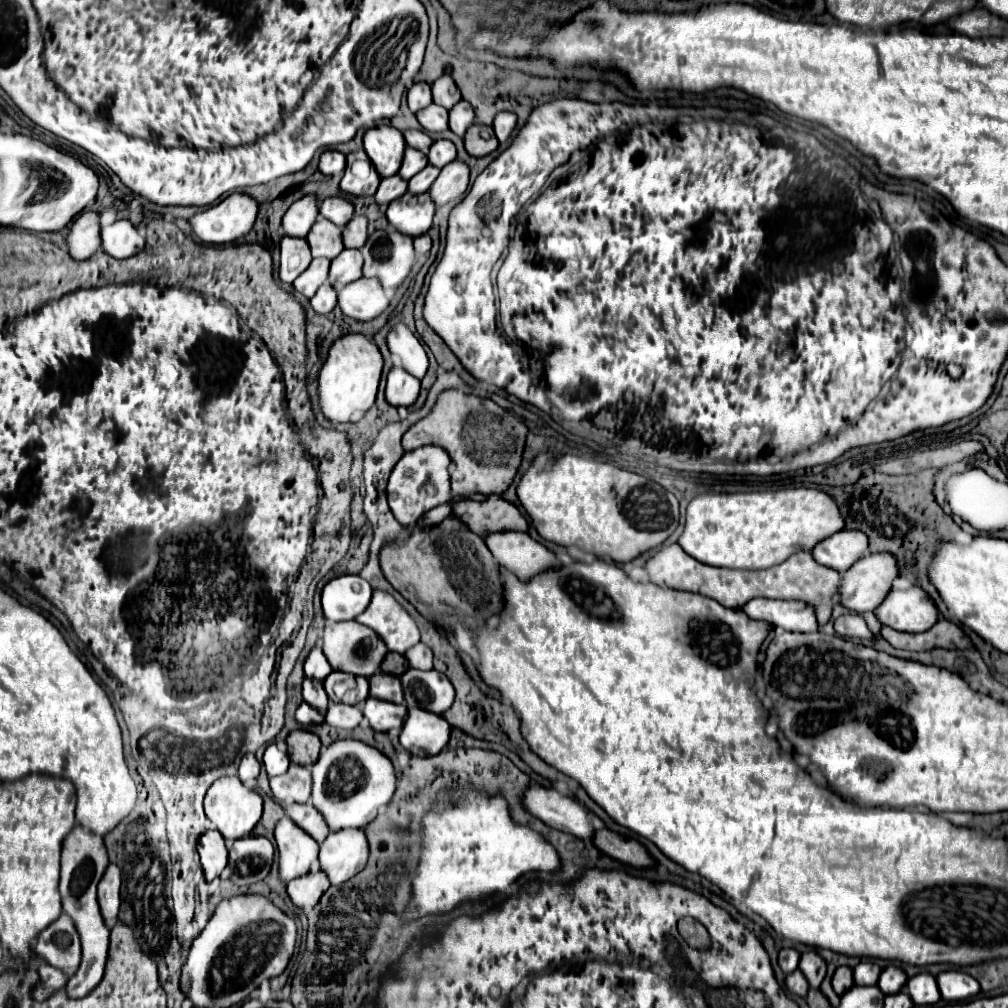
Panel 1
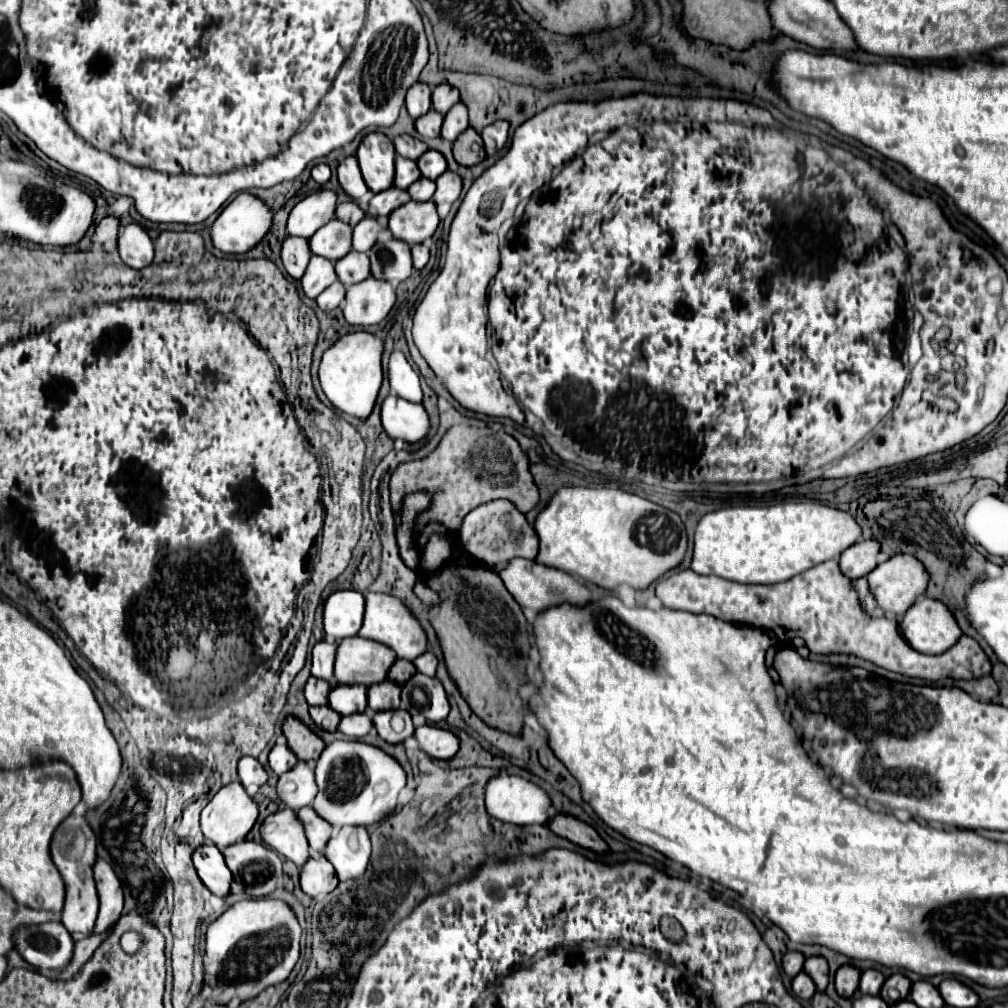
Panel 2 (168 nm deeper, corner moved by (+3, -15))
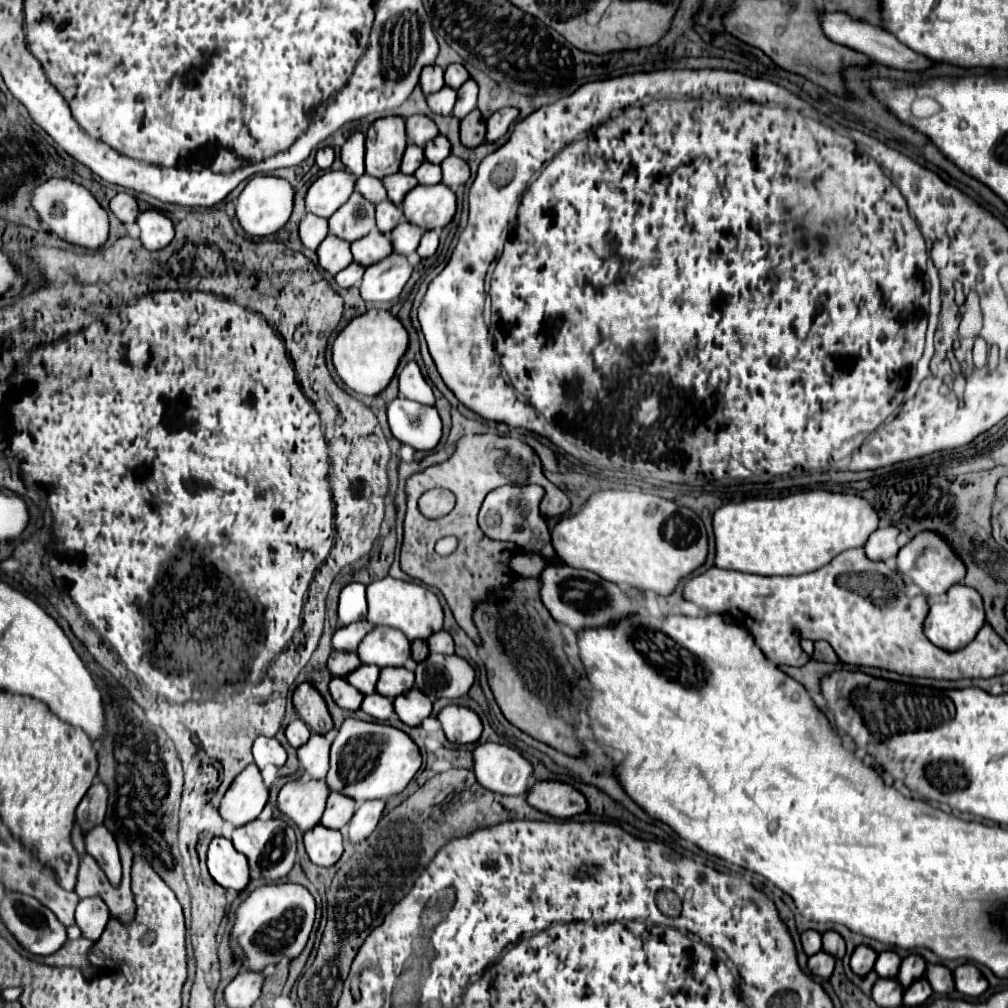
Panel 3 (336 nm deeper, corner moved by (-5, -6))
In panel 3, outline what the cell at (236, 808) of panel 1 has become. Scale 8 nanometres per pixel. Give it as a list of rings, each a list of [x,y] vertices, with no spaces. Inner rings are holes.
[[[249,764],[229,786],[225,798],[221,800],[221,816],[233,826],[251,822],[261,814],[269,798],[269,788],[265,786],[261,772],[255,764]]]

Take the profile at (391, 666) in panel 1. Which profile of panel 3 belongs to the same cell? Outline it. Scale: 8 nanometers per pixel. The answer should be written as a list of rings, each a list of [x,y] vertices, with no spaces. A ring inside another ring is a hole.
[[[415,640],[415,642],[411,642],[411,658],[413,658],[415,662],[425,660],[427,656],[429,656],[429,646],[427,646],[425,640]]]

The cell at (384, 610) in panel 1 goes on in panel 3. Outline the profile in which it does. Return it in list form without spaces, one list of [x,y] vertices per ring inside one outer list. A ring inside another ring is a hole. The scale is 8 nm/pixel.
[[[391,576],[375,580],[367,586],[367,604],[369,604],[369,614],[367,614],[369,622],[375,622],[377,626],[381,624],[393,626],[401,630],[411,642],[417,638],[427,640],[429,634],[443,628],[443,608],[439,598],[427,586],[417,582],[405,582]]]

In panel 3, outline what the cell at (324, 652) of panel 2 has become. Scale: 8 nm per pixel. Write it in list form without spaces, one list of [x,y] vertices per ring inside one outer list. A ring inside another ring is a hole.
[[[359,620],[359,622],[353,622],[345,628],[339,628],[333,636],[333,650],[343,650],[343,652],[353,652],[357,650],[359,642],[375,628],[373,622],[367,622],[367,620]]]

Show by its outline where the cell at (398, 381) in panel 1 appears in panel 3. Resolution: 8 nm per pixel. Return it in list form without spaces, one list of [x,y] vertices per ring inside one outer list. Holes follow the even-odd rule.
[[[395,398],[391,404],[389,404],[389,426],[391,426],[391,432],[393,436],[401,442],[401,444],[407,444],[415,450],[435,450],[435,446],[439,444],[441,440],[441,418],[437,414],[435,408],[431,406],[421,406],[419,402],[413,402],[413,400],[405,400],[405,398]]]

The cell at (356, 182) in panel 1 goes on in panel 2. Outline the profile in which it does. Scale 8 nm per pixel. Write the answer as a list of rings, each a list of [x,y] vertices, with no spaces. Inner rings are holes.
[[[347,157],[347,159],[339,165],[337,175],[339,175],[339,183],[341,183],[343,191],[345,191],[353,201],[357,201],[357,199],[361,199],[363,195],[369,193],[365,181],[363,181],[363,175],[361,175],[361,171],[359,171],[359,163],[357,163],[355,157]]]

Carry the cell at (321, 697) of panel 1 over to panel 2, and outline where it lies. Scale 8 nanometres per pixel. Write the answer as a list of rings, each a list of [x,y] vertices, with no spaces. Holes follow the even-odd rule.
[[[309,677],[307,685],[305,685],[305,699],[309,705],[327,705],[327,695],[329,695],[331,685],[321,681],[321,679],[313,679]]]

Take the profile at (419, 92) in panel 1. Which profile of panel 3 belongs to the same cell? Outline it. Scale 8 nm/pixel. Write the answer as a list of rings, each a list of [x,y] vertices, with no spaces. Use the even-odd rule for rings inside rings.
[[[437,64],[425,66],[425,70],[421,72],[421,88],[423,88],[425,96],[441,90],[443,86],[445,86],[445,82],[443,82],[443,68],[437,66]]]

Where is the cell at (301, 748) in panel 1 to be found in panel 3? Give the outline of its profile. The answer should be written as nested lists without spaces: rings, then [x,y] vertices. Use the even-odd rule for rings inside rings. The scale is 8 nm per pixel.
[[[303,682],[293,692],[293,706],[299,718],[305,718],[305,724],[319,734],[327,734],[333,728],[331,714],[323,696],[313,688],[311,682]]]

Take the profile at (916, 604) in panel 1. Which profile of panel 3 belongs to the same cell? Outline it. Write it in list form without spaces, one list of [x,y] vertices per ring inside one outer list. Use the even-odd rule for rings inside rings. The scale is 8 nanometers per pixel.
[[[959,584],[947,592],[947,602],[939,602],[931,606],[929,616],[925,620],[925,636],[931,638],[935,646],[953,652],[959,650],[961,646],[967,646],[977,636],[983,624],[985,624],[985,608],[981,594],[969,586]]]

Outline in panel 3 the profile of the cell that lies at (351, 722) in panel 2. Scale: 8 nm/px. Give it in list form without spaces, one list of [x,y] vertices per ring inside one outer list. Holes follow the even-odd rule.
[[[373,692],[373,694],[365,696],[365,700],[363,700],[361,708],[363,708],[369,716],[377,718],[379,722],[387,722],[387,720],[395,714],[393,698],[387,698],[387,696],[377,694],[377,692]]]

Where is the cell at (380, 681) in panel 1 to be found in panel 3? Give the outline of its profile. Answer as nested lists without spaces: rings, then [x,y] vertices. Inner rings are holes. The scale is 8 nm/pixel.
[[[383,668],[375,690],[389,698],[405,694],[413,688],[413,672],[407,668]]]

